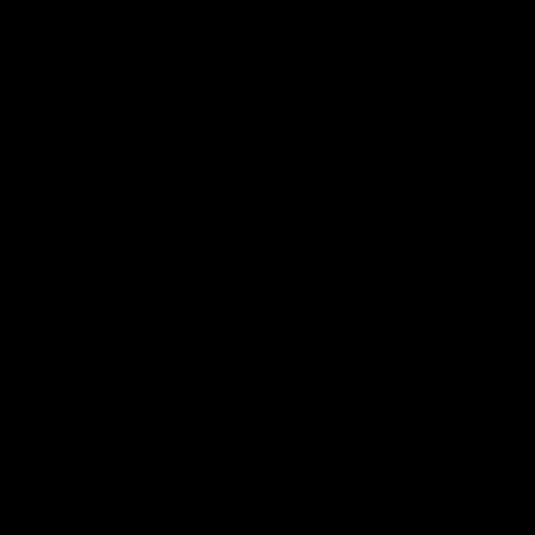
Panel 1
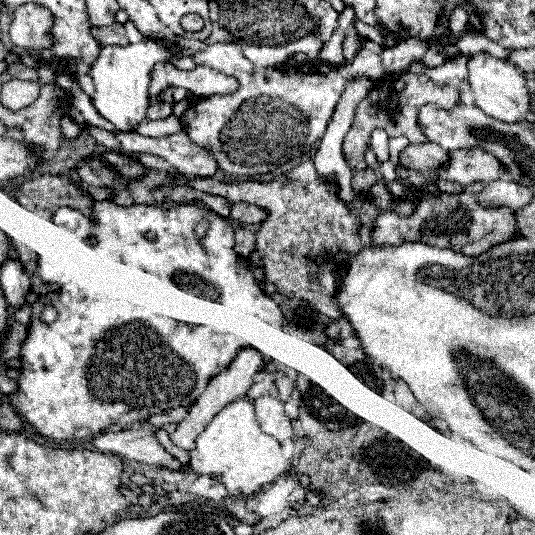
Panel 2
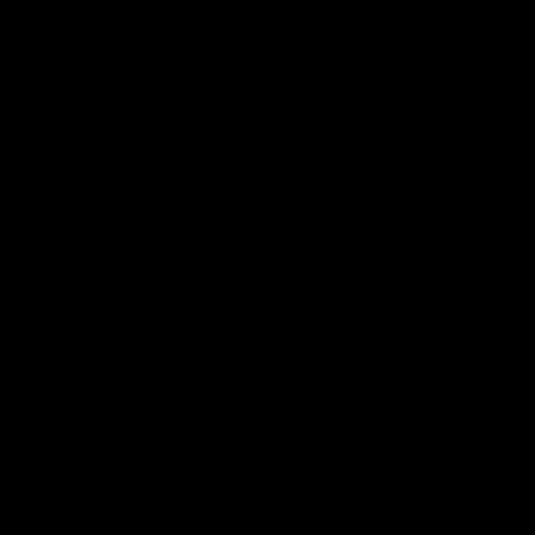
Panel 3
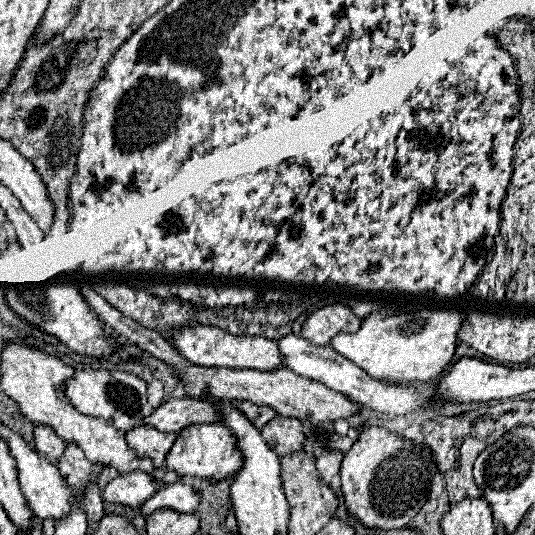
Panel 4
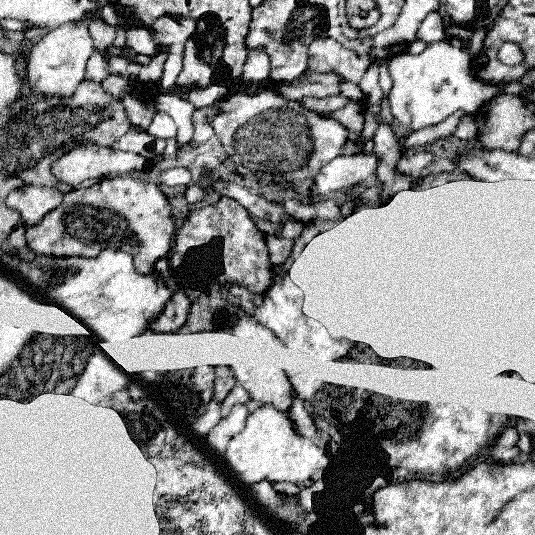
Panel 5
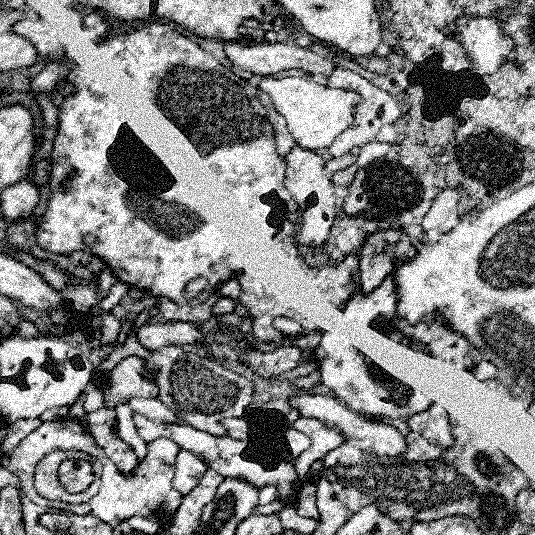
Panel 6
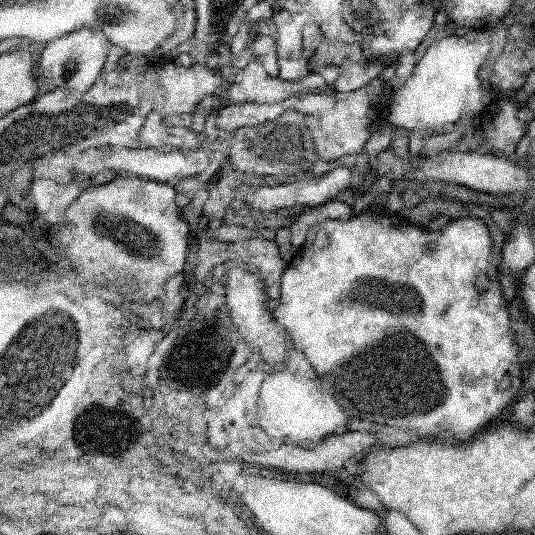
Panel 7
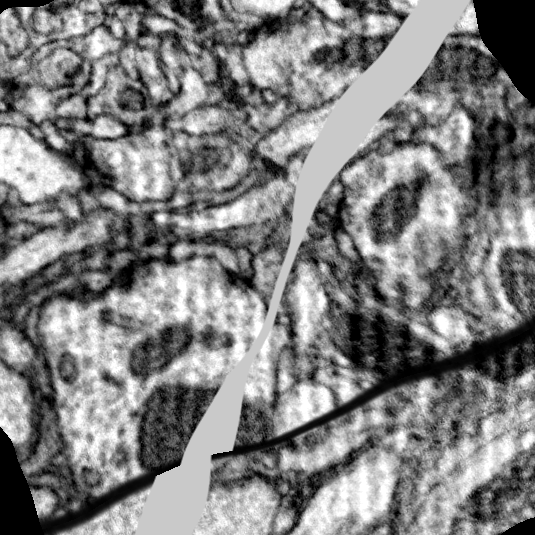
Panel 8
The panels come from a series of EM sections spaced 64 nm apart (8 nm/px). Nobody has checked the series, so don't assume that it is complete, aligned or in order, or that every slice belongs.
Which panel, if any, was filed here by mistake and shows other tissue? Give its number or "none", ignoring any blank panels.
4

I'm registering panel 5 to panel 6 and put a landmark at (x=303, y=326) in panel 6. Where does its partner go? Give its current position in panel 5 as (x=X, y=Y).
(x=199, y=229)

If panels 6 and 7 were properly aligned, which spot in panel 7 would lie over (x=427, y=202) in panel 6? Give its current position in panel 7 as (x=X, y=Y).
(x=150, y=369)

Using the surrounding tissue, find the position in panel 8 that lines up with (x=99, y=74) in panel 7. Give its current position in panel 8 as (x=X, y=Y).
(x=325, y=15)

